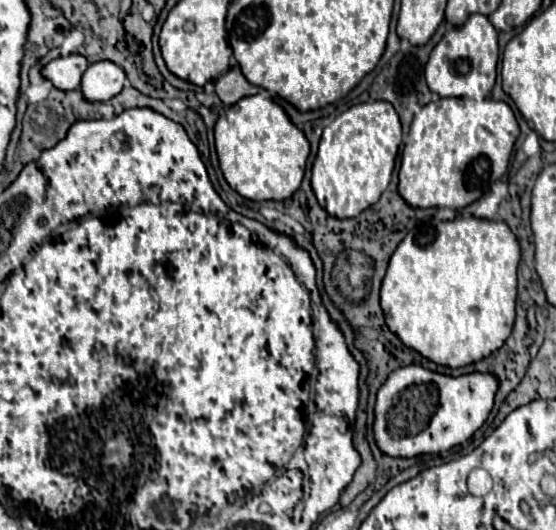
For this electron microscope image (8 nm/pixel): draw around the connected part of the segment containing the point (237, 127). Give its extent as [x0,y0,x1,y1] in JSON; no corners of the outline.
[215,94,309,200]

